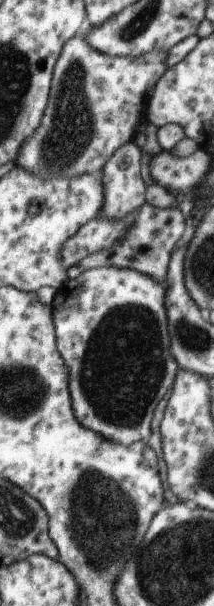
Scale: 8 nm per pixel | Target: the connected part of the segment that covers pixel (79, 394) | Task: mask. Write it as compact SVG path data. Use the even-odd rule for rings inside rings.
M102 266L64 280L51 303L56 320L57 348L69 366L77 419L87 428L125 446L150 437L152 413L160 399L173 389L174 377L177 377L179 365L172 354L165 308L166 287L144 272Z

